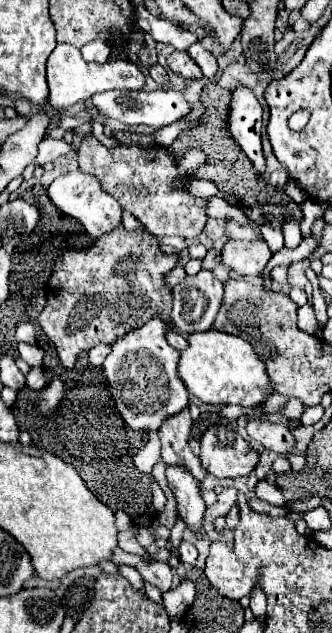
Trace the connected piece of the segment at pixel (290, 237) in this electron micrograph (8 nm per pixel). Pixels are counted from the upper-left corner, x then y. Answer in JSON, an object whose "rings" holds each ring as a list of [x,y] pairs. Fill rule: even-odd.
{"rings":[[[301,220],[298,221],[284,221],[283,235],[284,246],[287,248],[296,248],[302,241],[302,235],[300,231]]]}

